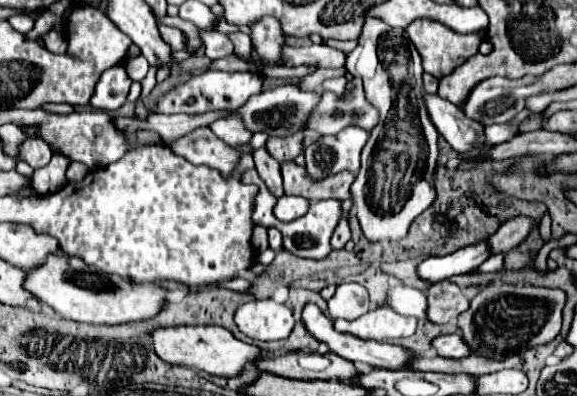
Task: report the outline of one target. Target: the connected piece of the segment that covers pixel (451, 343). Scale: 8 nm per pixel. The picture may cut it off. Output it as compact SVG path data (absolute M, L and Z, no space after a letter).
M446 334L446 336L436 336L432 340L432 346L438 356L442 358L464 358L468 356L468 348L464 340L460 340L460 334Z

